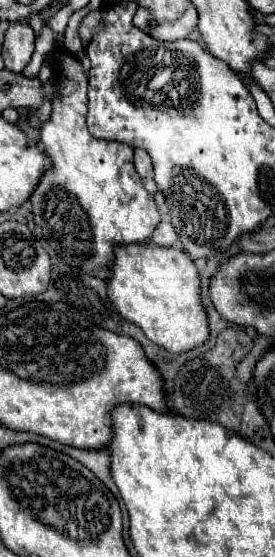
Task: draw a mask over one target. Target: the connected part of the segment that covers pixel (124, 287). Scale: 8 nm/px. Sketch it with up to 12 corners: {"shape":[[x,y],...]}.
{"shape":[[118,245],[106,281],[124,321],[184,353],[208,339],[186,251]]}

